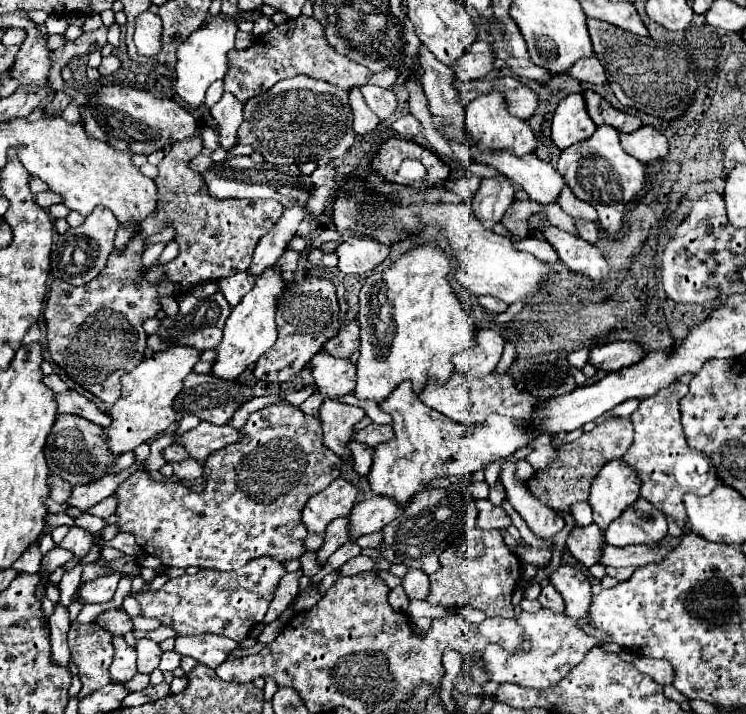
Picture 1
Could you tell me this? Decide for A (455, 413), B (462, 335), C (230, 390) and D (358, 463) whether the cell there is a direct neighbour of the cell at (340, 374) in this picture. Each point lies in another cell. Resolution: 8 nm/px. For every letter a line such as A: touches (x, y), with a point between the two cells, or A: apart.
A: apart
B: touches (356, 378)
C: apart
D: apart

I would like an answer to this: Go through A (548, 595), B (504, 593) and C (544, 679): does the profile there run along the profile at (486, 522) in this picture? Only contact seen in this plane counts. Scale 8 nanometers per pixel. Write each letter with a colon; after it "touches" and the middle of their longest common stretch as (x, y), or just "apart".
A: apart
B: touches (488, 530)
C: apart

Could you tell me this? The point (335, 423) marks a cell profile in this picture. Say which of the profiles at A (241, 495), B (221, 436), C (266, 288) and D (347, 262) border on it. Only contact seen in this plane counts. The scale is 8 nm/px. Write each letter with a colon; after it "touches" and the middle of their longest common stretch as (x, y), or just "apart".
A: touches (323, 440)
B: apart
C: apart
D: apart

